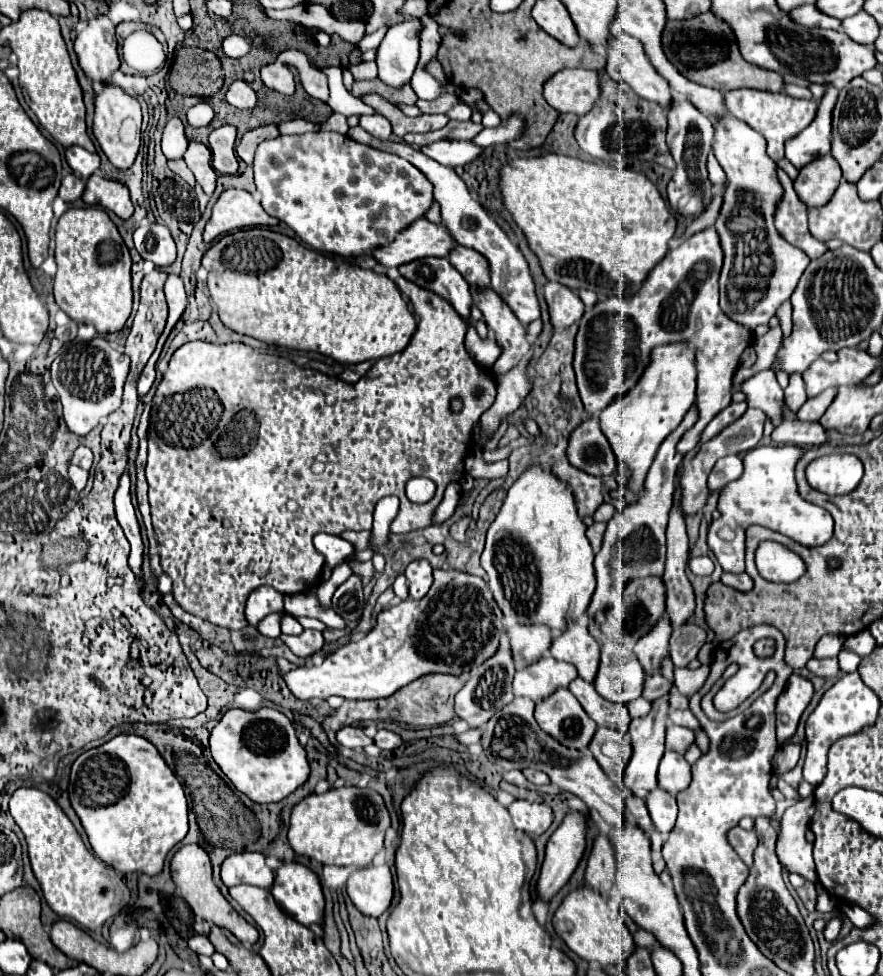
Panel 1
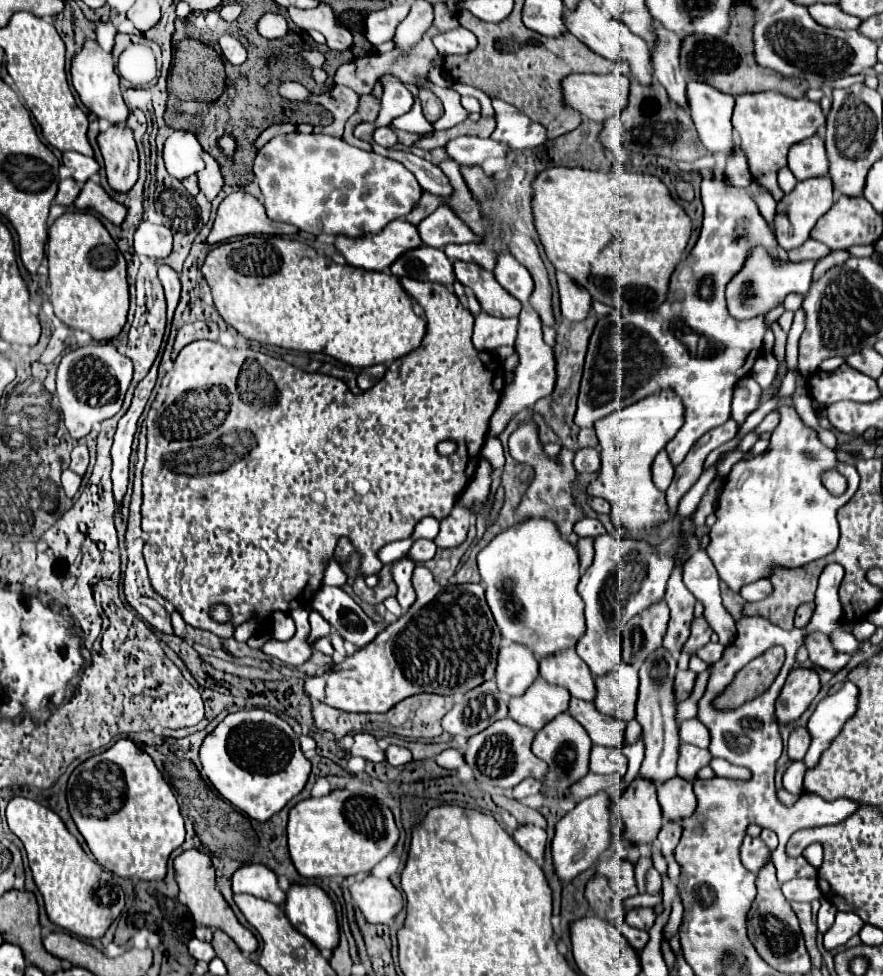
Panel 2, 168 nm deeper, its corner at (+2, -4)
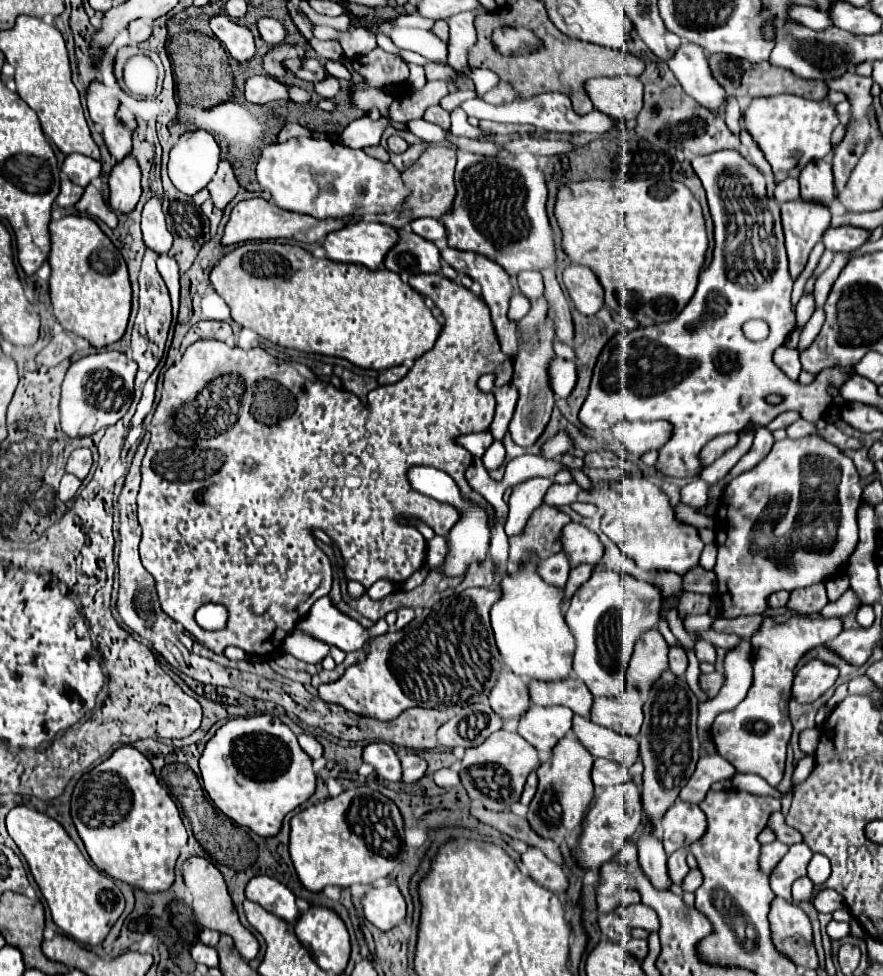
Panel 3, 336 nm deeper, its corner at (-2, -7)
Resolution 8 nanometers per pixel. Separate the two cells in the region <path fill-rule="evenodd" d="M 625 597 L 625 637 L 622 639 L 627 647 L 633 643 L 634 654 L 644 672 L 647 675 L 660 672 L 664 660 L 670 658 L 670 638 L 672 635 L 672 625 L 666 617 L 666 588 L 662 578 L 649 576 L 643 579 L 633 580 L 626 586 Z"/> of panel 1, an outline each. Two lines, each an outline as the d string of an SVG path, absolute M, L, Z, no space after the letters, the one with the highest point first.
M649 576L633 580L626 586L625 597L625 637L627 647L653 630L654 624L666 614L666 588L662 578Z
M666 614L653 626L648 635L642 636L634 646L634 654L647 675L660 672L664 660L670 658L672 625Z

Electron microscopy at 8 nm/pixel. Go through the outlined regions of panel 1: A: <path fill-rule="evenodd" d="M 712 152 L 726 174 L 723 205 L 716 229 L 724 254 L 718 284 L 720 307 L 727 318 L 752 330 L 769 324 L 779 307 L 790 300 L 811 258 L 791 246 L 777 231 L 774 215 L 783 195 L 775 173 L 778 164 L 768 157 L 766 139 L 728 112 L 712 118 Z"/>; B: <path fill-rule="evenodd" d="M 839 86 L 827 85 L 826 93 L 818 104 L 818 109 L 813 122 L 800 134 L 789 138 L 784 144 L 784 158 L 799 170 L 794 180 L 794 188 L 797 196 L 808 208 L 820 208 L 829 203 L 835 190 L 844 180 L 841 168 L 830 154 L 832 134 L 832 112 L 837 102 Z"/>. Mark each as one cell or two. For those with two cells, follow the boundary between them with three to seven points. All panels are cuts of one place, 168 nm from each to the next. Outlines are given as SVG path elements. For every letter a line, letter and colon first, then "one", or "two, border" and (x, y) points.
A: one
B: two, border (829, 154), (818, 156), (800, 170)

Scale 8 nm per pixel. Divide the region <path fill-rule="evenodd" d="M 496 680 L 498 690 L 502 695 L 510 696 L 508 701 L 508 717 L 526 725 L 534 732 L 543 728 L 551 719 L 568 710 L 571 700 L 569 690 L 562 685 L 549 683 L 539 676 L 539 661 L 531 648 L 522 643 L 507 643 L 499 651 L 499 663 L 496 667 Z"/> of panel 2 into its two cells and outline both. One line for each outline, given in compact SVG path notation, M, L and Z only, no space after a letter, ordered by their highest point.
M507 643L501 647L493 679L502 695L523 695L537 677L540 677L539 661L531 648L522 643Z
M540 676L523 695L509 698L508 717L537 732L559 713L568 710L571 696L566 687L544 681Z

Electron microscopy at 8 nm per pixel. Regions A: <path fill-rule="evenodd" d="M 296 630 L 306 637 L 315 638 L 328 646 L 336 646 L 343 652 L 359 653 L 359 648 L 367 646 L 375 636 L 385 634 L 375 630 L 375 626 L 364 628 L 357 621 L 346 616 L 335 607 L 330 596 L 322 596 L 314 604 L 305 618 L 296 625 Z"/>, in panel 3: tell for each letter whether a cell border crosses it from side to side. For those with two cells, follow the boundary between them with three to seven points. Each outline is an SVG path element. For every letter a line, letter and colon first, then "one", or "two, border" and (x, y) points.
A: one

